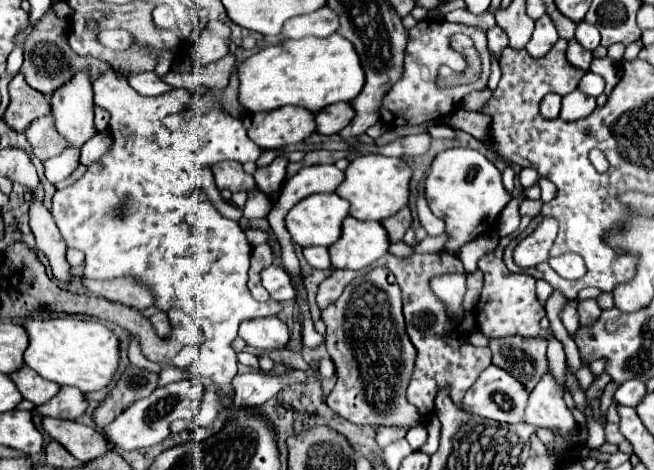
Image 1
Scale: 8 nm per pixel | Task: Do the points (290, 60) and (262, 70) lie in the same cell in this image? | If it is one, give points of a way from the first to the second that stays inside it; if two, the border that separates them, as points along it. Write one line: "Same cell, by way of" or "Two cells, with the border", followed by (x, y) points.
Same cell, by way of (276, 66)

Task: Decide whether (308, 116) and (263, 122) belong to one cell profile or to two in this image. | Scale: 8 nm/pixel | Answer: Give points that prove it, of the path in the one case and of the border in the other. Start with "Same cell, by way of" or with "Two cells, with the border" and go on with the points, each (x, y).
Same cell, by way of (296, 114)

